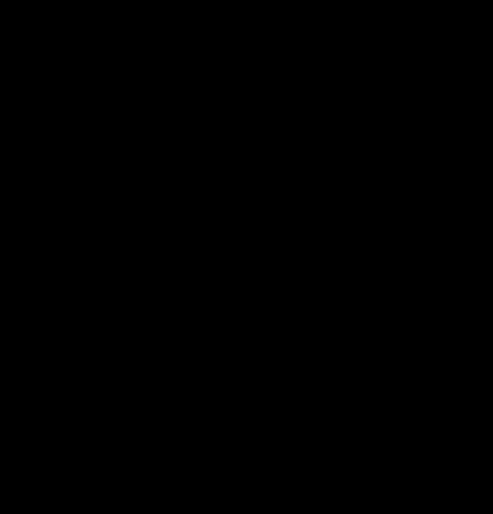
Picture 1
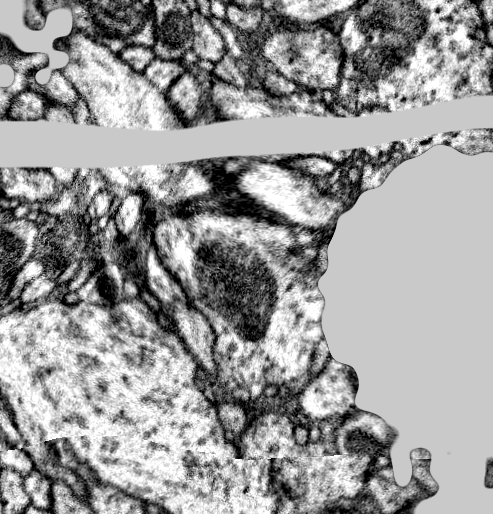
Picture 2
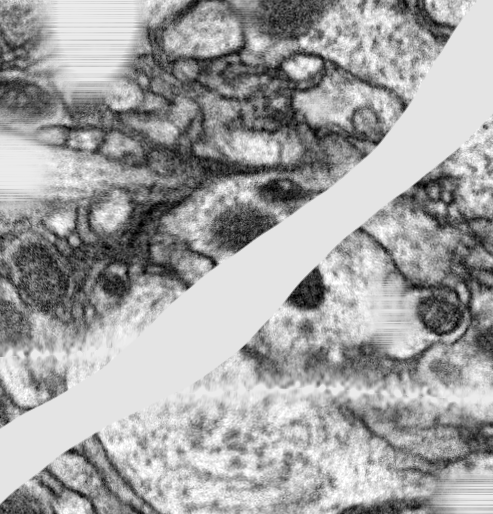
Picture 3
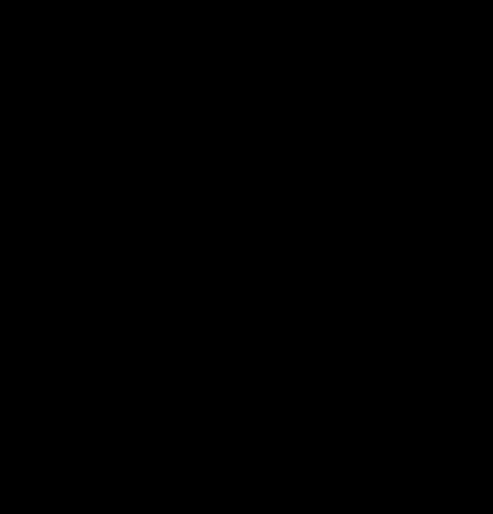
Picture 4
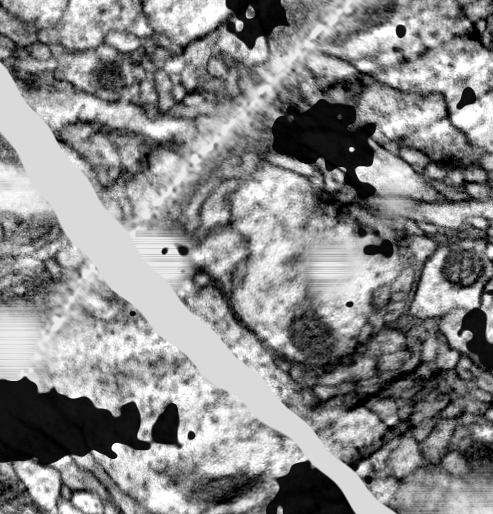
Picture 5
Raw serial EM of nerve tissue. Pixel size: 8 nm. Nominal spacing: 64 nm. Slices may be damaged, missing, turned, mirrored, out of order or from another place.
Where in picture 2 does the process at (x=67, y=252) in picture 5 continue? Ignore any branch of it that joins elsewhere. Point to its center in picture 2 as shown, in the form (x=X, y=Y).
(x=103, y=203)

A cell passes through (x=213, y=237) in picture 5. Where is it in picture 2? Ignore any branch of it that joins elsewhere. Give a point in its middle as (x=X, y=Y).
(x=196, y=332)

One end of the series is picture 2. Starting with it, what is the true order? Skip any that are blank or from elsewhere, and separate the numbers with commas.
2, 3, 5

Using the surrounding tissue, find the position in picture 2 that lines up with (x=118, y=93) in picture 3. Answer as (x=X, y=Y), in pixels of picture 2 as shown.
(x=209, y=40)

